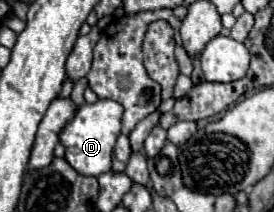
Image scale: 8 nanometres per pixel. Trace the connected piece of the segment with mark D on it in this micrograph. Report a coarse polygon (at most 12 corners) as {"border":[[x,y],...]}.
{"border":[[80,106],[60,142],[82,176],[110,170],[124,108]]}

